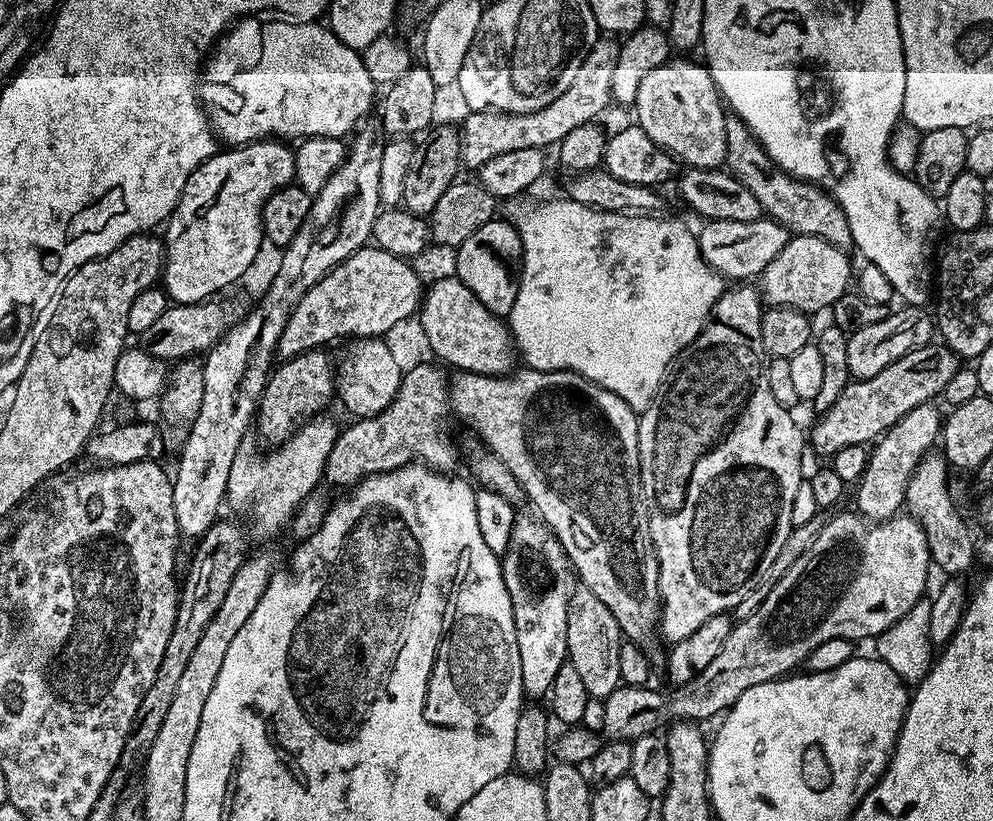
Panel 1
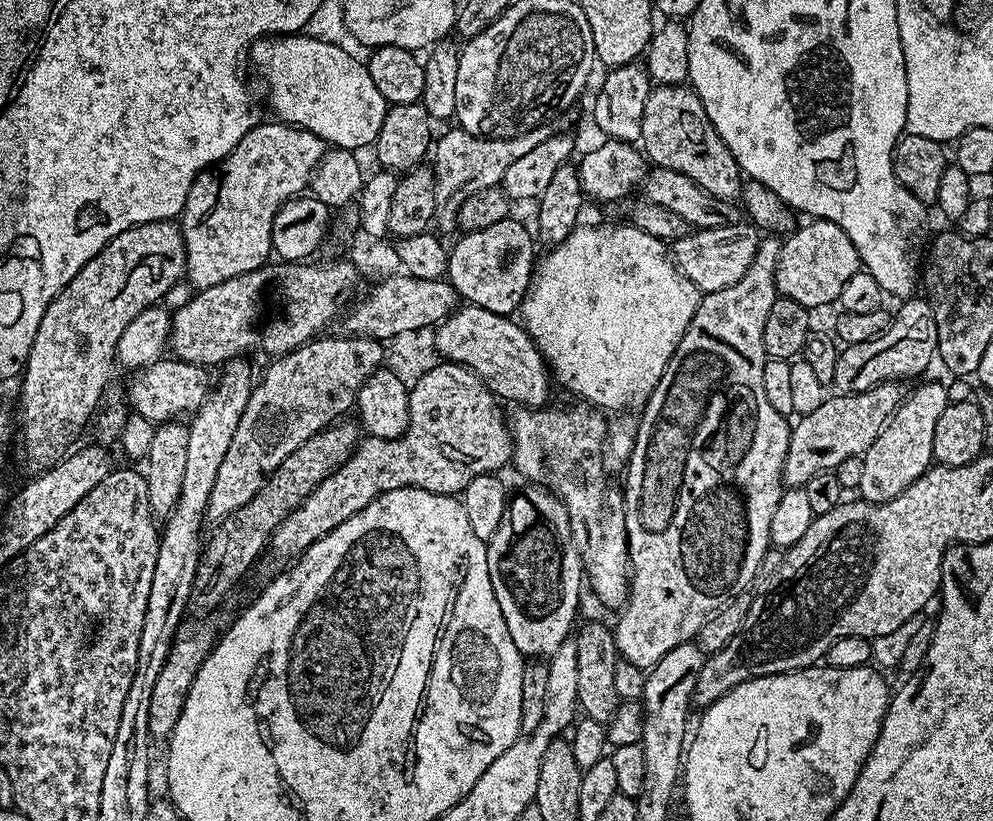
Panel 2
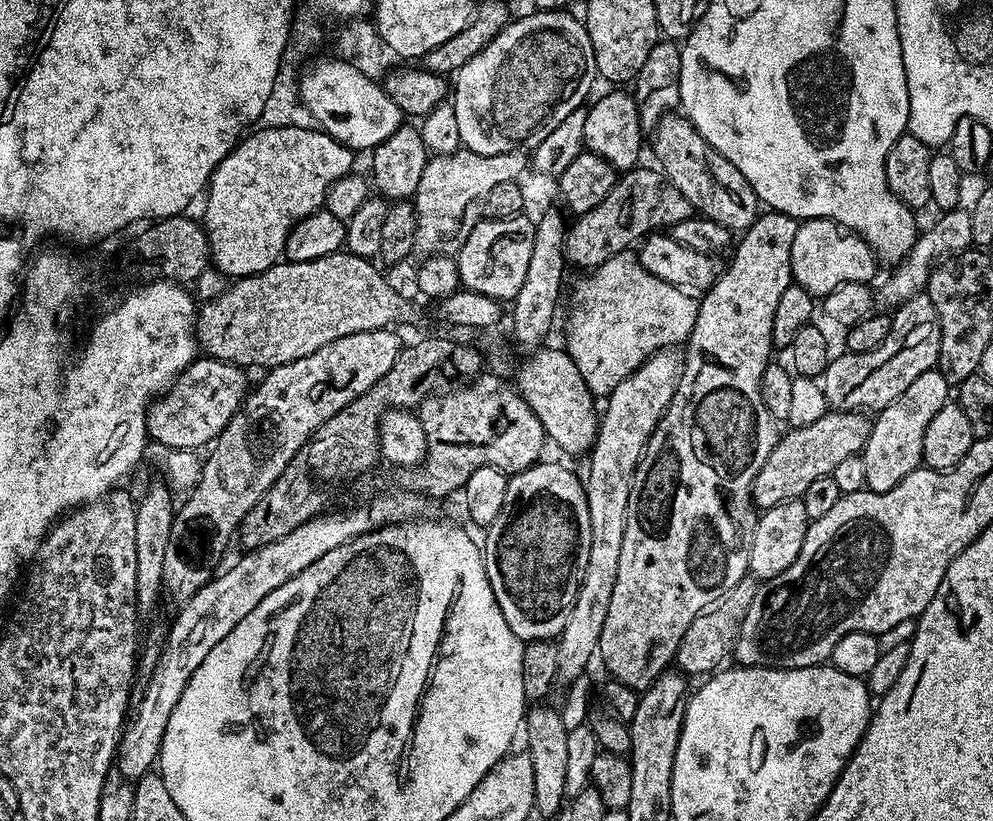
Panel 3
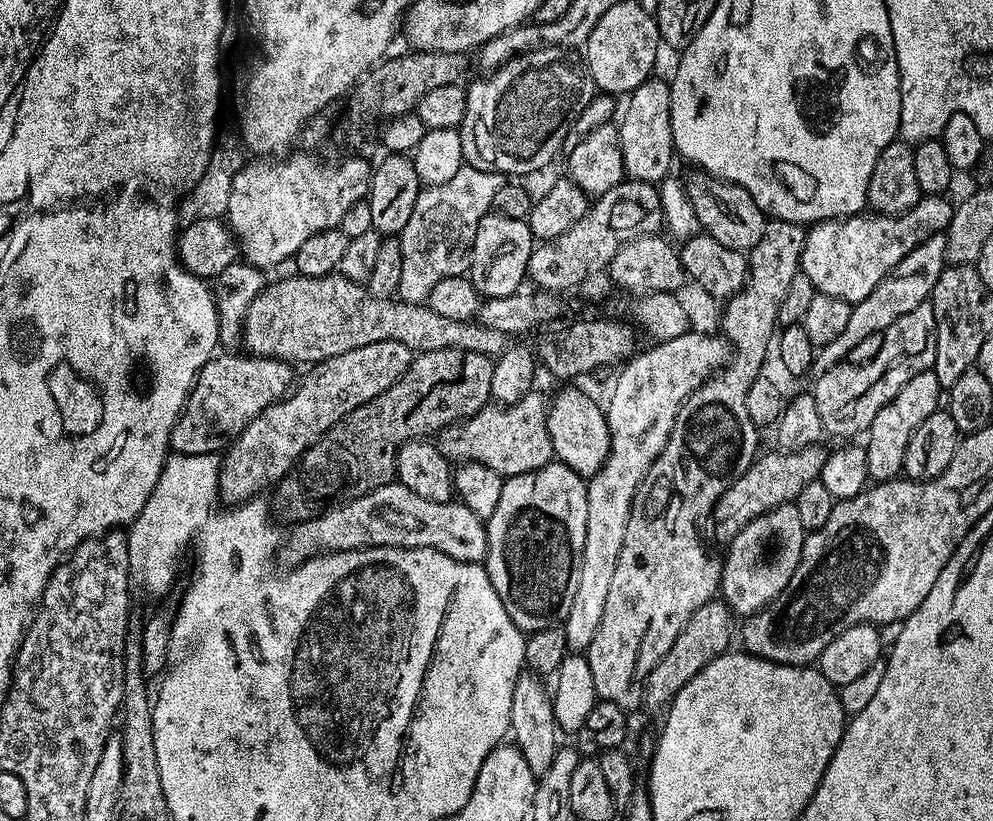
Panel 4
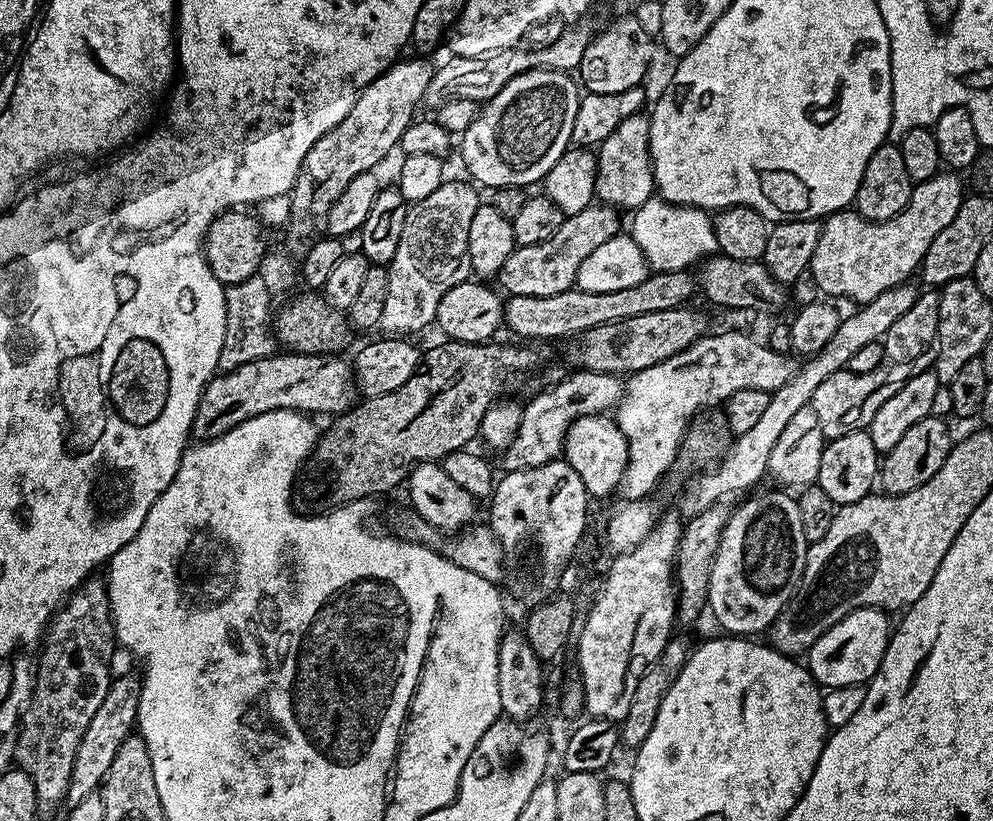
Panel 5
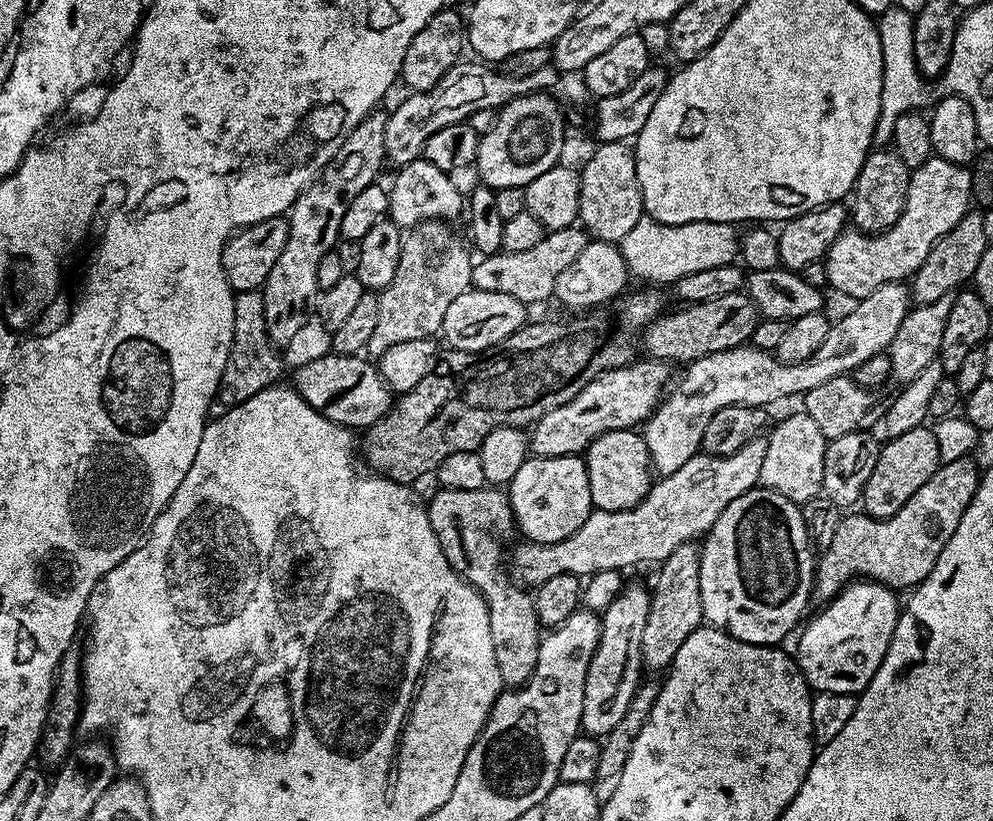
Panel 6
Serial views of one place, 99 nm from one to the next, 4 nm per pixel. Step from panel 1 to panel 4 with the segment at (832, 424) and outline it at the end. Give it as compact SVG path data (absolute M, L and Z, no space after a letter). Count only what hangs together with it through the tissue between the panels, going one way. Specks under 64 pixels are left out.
M804 447L768 452L765 456L758 457L740 477L737 475L729 483L710 515L711 522L716 523L718 539L724 540L723 542L731 541L732 537L754 518L763 516L779 504L793 503L797 494L819 477L824 465L825 449Z

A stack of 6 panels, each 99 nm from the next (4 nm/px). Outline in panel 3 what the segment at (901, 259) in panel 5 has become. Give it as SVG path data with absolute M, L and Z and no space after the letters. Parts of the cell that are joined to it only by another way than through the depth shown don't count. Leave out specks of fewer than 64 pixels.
M805 220L794 234L794 247L790 250L792 278L812 296L829 296L838 286L858 282L868 284L876 276L878 261L870 246L861 236L848 231L833 220Z

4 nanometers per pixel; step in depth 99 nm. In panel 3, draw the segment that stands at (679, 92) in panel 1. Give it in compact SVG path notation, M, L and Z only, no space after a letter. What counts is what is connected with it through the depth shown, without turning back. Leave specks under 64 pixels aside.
M676 114L663 115L651 133L652 152L661 164L657 165L703 219L721 224L733 233L743 234L758 215L758 201L750 182L746 182L742 170L738 170L734 162L722 158L722 154L708 145L687 116L672 115Z

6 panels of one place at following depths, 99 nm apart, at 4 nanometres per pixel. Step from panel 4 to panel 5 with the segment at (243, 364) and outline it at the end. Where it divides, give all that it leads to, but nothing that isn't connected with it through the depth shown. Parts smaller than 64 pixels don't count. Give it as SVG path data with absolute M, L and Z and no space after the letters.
M281 351L279 354L266 357L264 360L250 362L234 371L225 371L209 380L204 387L198 410L194 414L191 435L197 441L213 440L226 434L234 426L246 422L250 417L266 414L274 410L291 408L297 412L313 414L325 412L328 418L335 418L351 409L357 403L358 389L356 374L351 363L343 360L340 354L317 354L314 352Z

